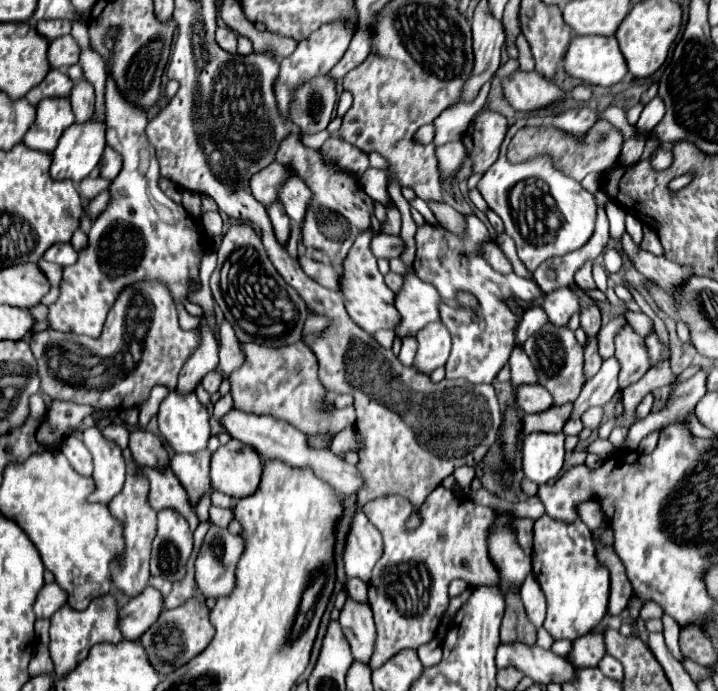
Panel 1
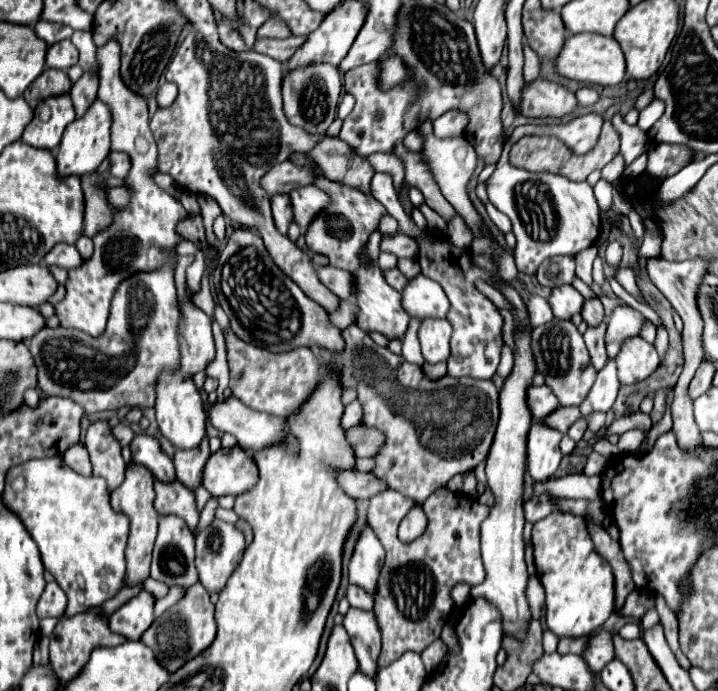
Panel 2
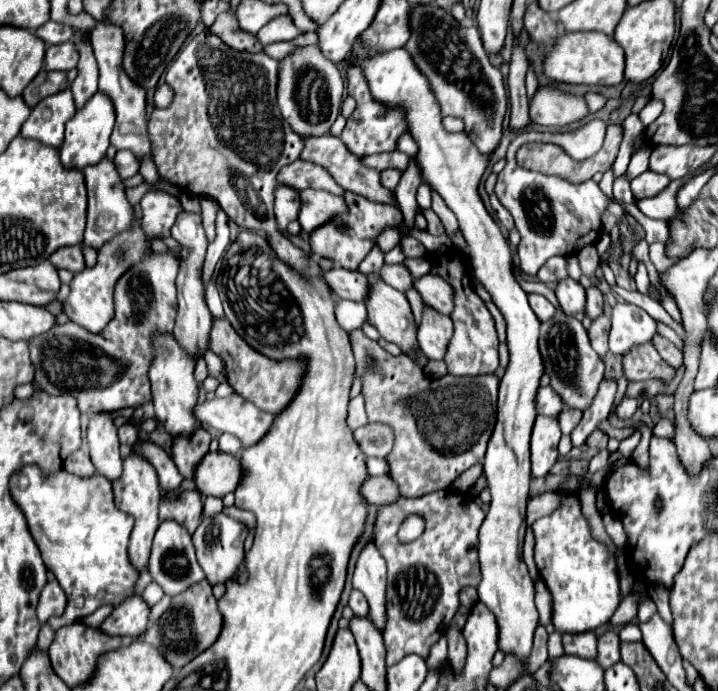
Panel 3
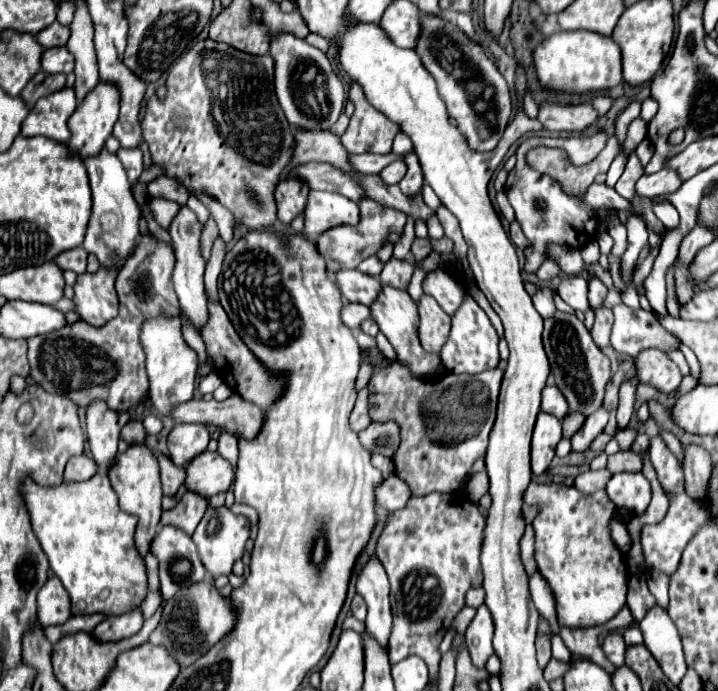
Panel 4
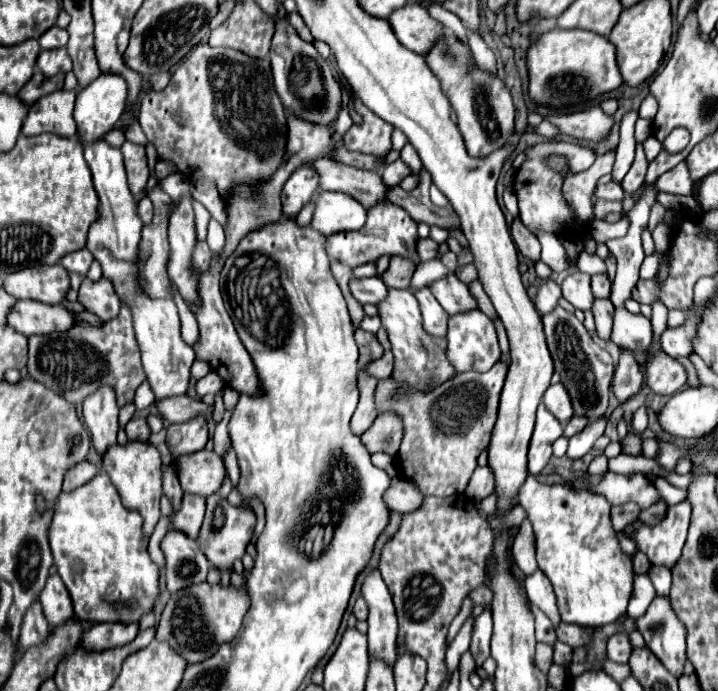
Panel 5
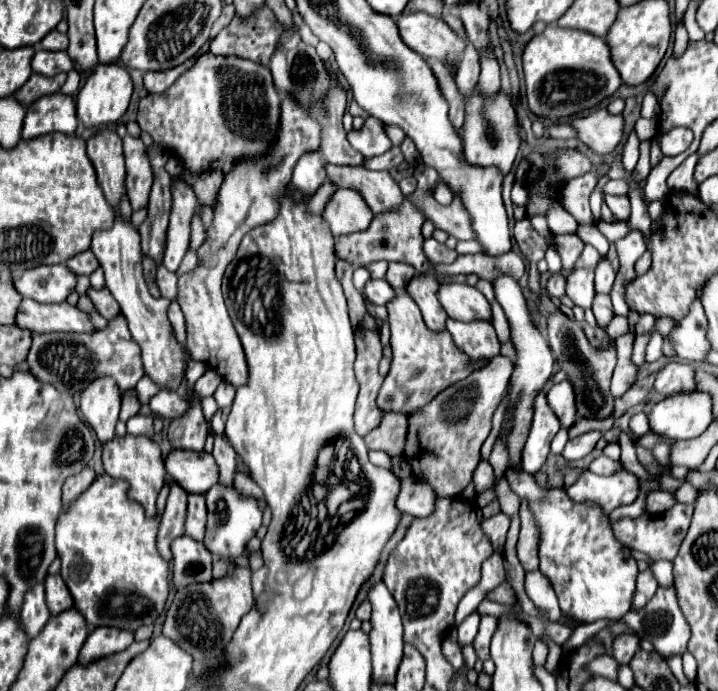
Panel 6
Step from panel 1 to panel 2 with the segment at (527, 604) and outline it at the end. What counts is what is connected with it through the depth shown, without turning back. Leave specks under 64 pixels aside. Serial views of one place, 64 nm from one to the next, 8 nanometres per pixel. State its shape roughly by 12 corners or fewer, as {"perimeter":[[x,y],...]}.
{"perimeter":[[536,576],[530,582],[528,600],[534,618],[540,620],[544,588]]}

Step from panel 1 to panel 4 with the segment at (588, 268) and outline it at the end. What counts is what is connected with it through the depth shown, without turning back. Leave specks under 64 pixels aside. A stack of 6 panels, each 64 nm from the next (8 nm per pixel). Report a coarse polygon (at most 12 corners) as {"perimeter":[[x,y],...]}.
{"perimeter":[[588,240],[582,248],[582,258],[586,264],[596,262],[600,248],[596,240]]}

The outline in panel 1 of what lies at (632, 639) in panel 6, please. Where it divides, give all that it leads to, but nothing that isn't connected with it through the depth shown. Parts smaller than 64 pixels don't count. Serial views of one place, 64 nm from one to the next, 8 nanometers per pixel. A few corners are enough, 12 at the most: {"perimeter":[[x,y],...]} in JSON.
{"perimeter":[[602,632],[574,642],[568,658],[578,668],[596,668],[606,656]]}

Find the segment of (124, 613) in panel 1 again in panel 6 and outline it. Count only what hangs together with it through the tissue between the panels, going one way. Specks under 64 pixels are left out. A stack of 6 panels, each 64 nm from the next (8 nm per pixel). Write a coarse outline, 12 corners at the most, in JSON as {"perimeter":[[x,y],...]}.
{"perimeter":[[96,628],[80,650],[80,664],[122,652],[134,634]]}

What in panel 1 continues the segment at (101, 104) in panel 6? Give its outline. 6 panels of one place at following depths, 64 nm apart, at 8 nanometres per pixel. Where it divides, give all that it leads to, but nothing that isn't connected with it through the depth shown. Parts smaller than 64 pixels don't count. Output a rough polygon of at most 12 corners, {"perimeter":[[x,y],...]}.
{"perimeter":[[72,124],[52,152],[56,180],[84,180],[106,148],[106,124]]}

